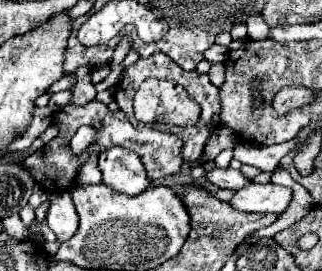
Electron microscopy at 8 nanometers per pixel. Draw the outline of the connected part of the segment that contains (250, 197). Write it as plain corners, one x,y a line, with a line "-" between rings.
247,184
235,192
231,206
241,212
273,212
283,214
293,202
293,190
285,186
269,184

